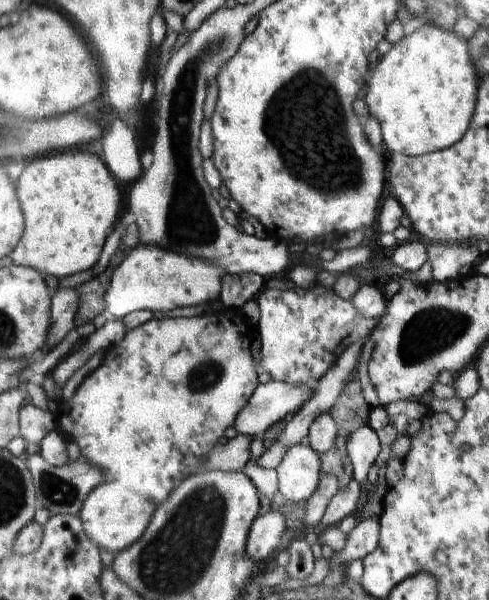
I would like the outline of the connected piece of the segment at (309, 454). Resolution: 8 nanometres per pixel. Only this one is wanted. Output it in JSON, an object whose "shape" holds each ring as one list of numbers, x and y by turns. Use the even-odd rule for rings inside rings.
{"shape":[[306,442,293,444,275,471,280,494,298,504,306,502,318,488,319,455]]}

